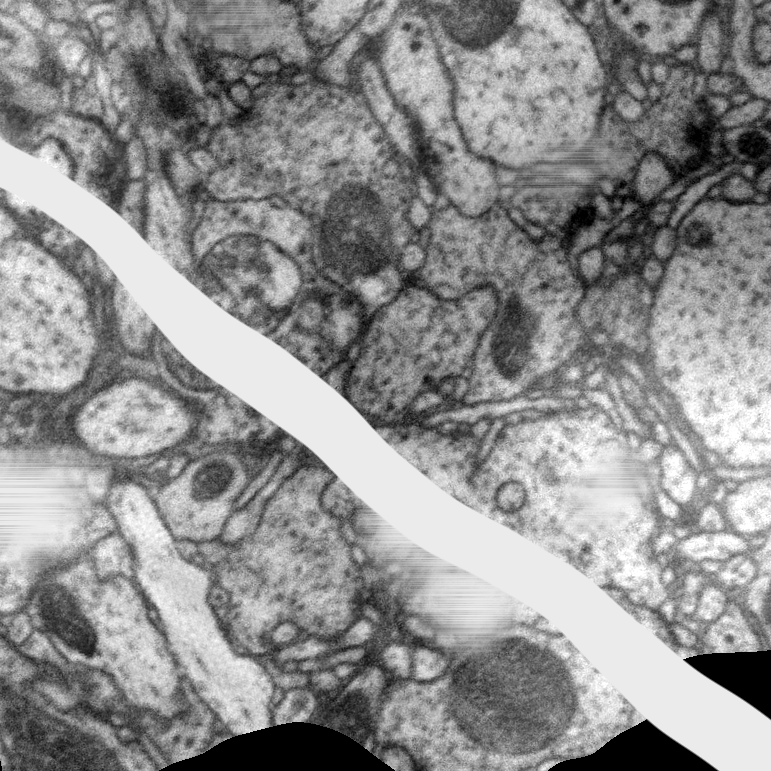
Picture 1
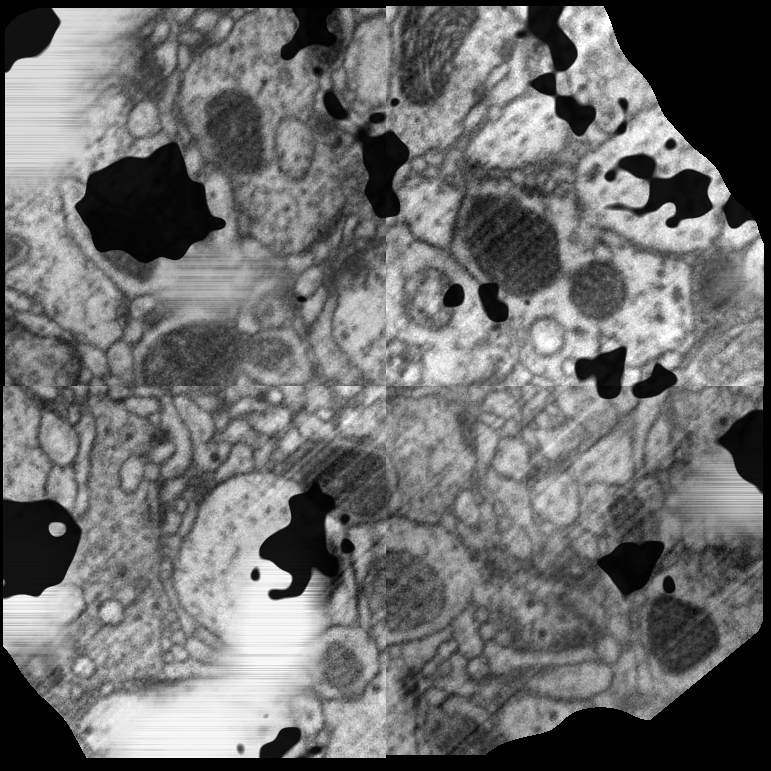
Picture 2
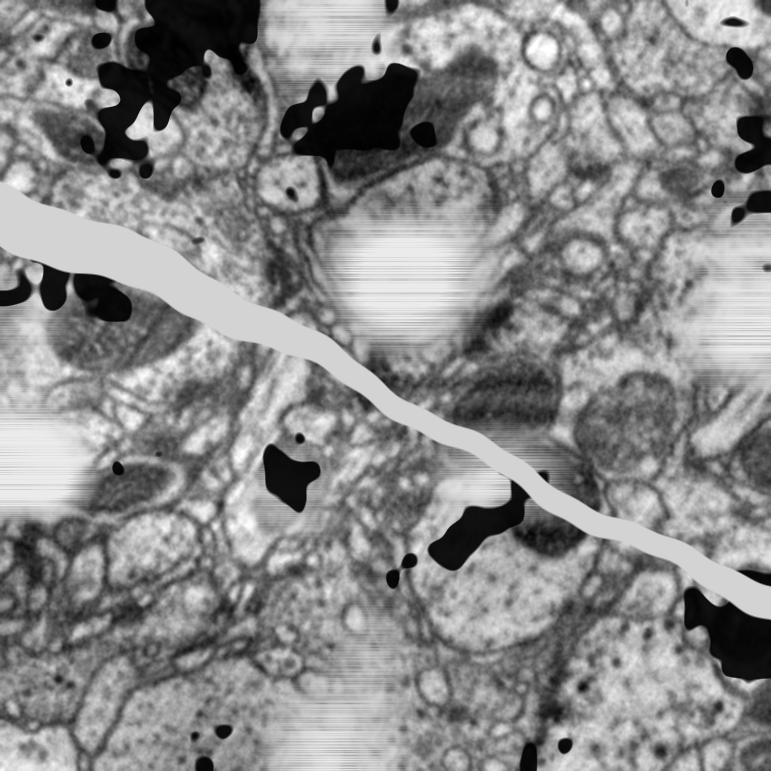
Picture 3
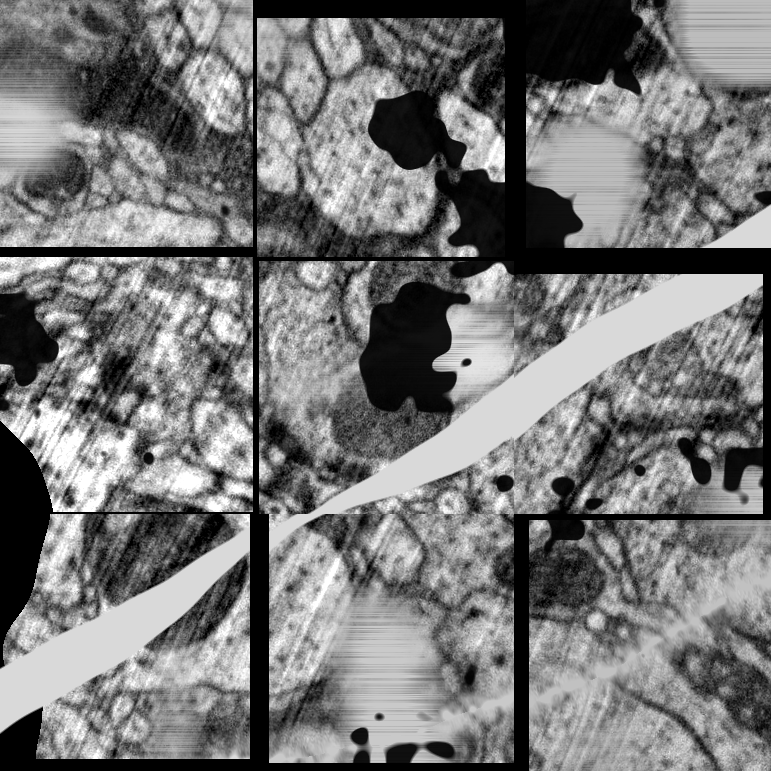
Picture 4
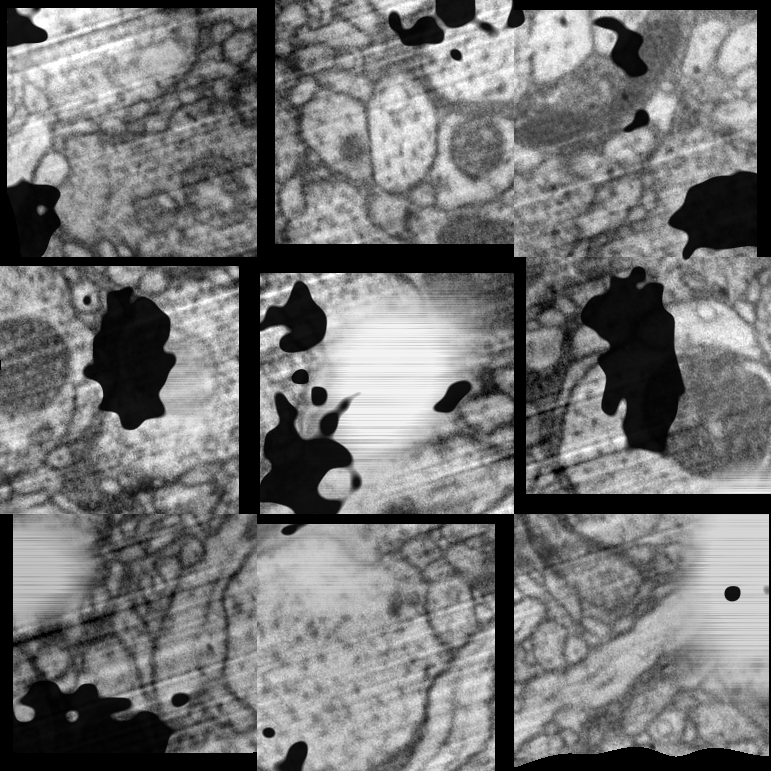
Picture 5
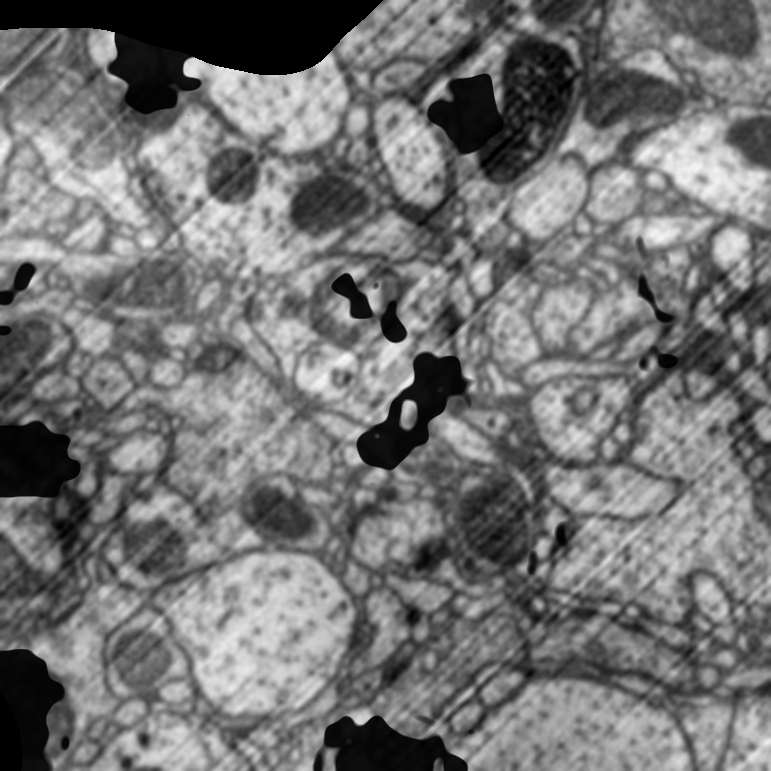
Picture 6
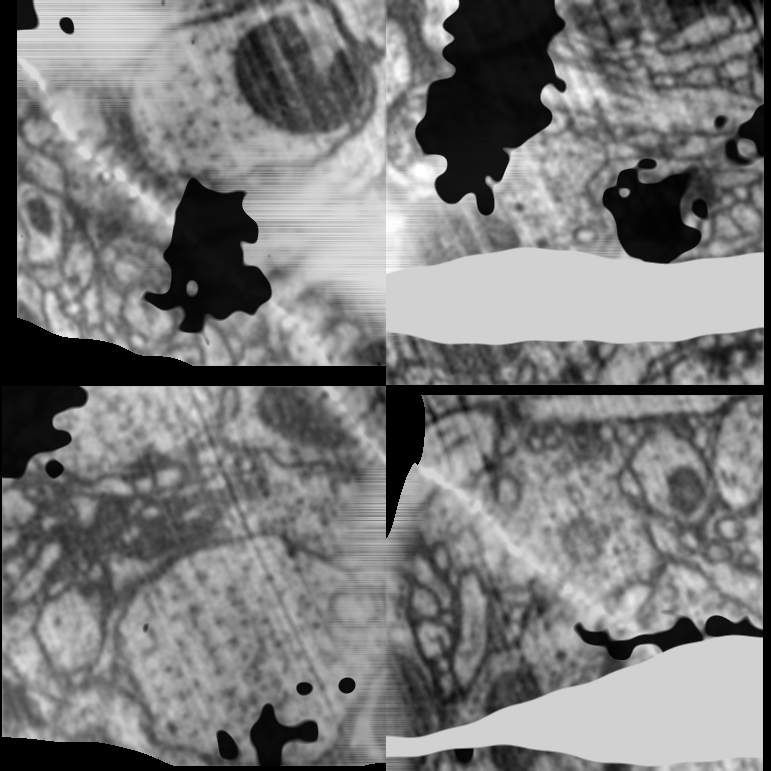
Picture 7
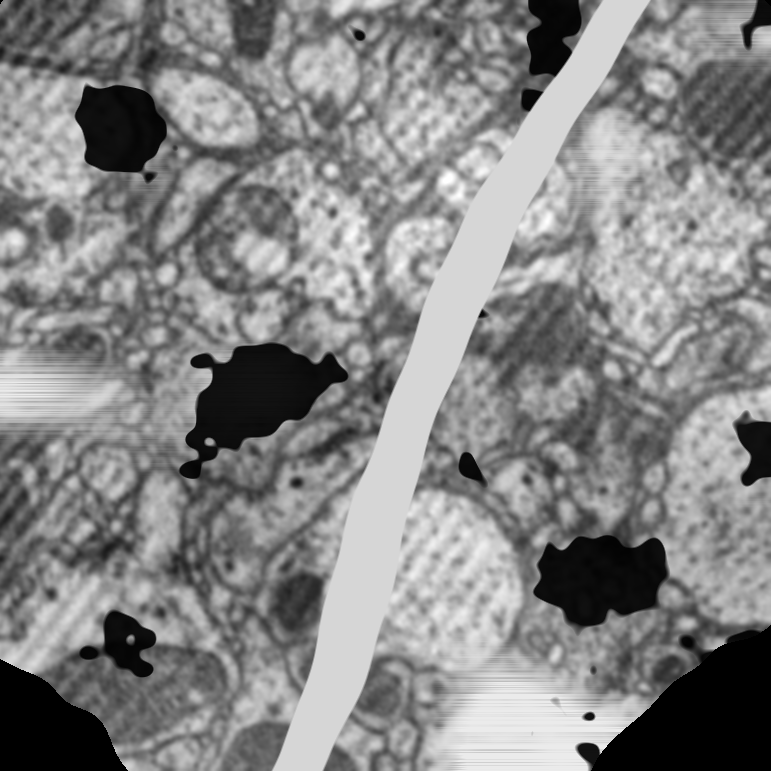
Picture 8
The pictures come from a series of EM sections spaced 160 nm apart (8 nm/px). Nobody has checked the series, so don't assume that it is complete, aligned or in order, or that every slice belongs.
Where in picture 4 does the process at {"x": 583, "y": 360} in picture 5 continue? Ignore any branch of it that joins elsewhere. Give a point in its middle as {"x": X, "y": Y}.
{"x": 271, "y": 506}

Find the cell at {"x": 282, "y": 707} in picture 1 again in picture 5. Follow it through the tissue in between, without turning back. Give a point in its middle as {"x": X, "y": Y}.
{"x": 52, "y": 169}

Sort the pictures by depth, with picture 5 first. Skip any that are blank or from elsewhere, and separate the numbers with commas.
5, 4, 7, 1, 8, 6, 2, 3

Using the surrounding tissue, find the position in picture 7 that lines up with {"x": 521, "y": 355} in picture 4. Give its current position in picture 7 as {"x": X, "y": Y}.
{"x": 692, "y": 561}

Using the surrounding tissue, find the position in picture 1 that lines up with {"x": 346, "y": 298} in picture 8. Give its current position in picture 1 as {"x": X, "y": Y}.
{"x": 361, "y": 287}

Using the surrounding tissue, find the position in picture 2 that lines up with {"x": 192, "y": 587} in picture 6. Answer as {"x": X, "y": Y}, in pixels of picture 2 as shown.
{"x": 354, "y": 590}

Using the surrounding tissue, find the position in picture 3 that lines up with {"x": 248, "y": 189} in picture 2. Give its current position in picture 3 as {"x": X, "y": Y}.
{"x": 167, "y": 349}

